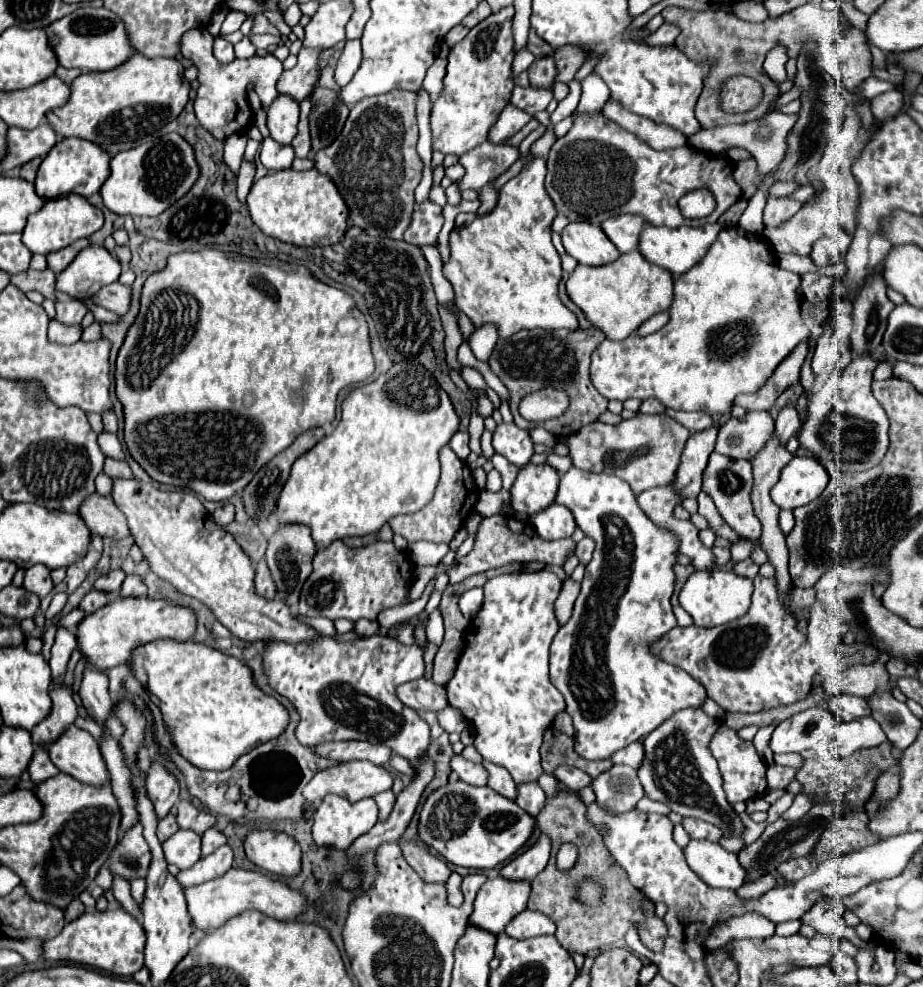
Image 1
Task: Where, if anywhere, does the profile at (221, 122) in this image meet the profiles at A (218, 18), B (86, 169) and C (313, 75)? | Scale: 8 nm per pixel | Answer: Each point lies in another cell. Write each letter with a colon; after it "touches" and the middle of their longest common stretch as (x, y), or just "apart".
A: touches (209, 32)
B: apart
C: touches (277, 82)

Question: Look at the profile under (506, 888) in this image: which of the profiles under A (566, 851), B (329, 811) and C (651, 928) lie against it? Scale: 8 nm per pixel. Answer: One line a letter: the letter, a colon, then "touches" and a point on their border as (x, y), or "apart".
A: apart
B: apart
C: touches (528, 895)

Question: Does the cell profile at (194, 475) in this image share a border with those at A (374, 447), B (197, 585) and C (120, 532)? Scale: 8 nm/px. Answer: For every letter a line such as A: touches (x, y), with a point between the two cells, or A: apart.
A: touches (358, 383)
B: touches (185, 488)
C: apart

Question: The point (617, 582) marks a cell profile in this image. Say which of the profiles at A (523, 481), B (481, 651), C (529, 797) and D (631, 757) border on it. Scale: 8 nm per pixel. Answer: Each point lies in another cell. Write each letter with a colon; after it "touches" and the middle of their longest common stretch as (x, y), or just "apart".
A: touches (557, 487)
B: touches (548, 671)
C: apart
D: touches (623, 747)

